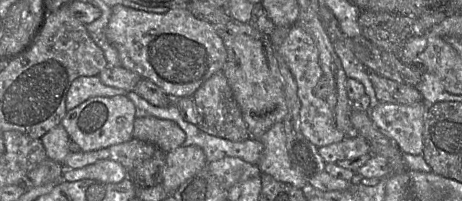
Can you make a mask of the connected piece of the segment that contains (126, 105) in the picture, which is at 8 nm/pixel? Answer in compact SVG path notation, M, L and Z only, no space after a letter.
M127 94L113 97L91 97L67 111L61 121L61 126L66 130L75 147L88 152L124 143L133 138L135 118L135 106Z

